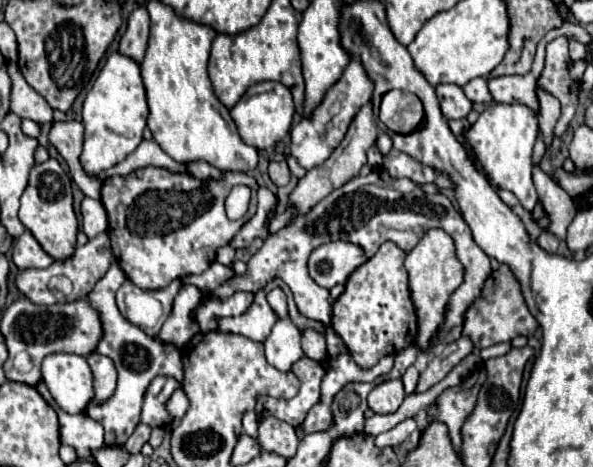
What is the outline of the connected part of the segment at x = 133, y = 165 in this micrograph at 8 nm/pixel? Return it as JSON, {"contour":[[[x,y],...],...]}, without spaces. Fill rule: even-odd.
{"contour":[[[141,141],[139,147],[127,159],[123,159],[119,165],[105,171],[103,177],[129,175],[141,167],[167,167],[167,171],[171,171],[171,173],[185,173],[187,171],[185,165],[173,161],[155,141]]]}

